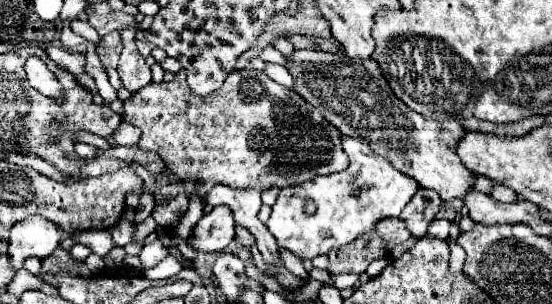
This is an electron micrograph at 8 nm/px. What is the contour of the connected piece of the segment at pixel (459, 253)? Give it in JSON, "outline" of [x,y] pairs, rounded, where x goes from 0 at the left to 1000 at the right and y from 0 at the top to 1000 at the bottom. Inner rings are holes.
{"outline":[[[808,789],[812,796],[812,816],[815,816],[815,868],[819,868],[819,895],[833,895],[837,888],[837,868],[844,855],[844,829],[841,816],[830,803],[830,789]]]}

